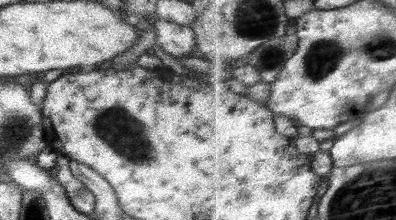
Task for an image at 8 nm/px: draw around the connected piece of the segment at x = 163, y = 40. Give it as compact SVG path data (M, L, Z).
M158 19L153 22L153 29L157 33L157 46L160 46L169 55L184 57L195 54L196 37L189 26Z

